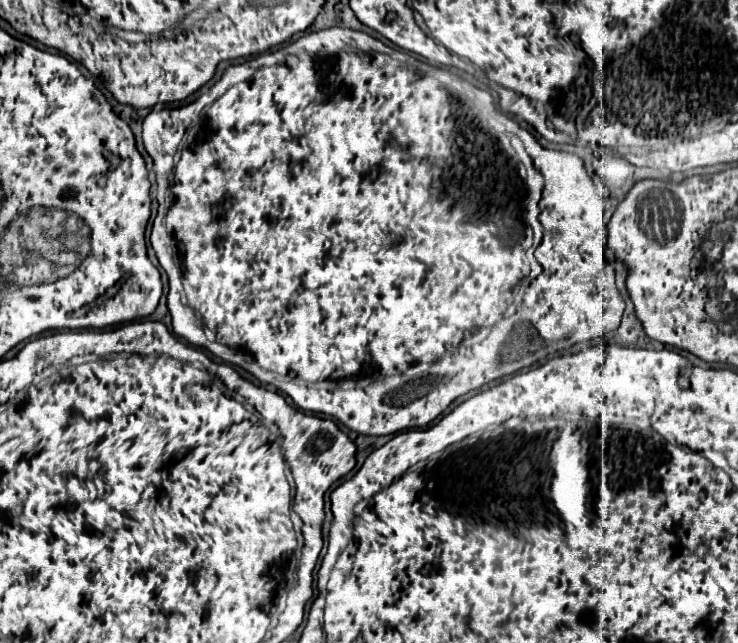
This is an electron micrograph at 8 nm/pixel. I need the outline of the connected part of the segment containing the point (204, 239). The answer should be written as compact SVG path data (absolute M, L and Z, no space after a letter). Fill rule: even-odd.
M334 26L334 27L331 27L331 28L329 28L329 29L326 29L326 30L322 30L322 32L312 32L312 34L306 34L306 36L302 36L302 38L298 38L298 40L296 40L296 42L292 42L292 44L288 44L288 46L282 46L282 48L278 48L278 50L274 50L274 52L264 52L264 54L260 54L260 56L256 56L256 58L252 58L252 60L248 60L248 64L232 64L232 65L230 65L230 66L228 66L228 68L227 68L227 69L226 69L226 71L225 71L225 73L224 73L224 74L223 74L223 76L222 76L222 78L221 78L221 79L220 79L220 80L219 80L219 81L217 81L217 82L216 82L216 84L214 84L214 85L213 85L213 86L212 86L212 87L211 87L211 88L210 88L210 89L209 89L209 90L208 90L208 92L206 92L206 93L204 93L204 94L202 94L202 95L201 95L201 96L200 96L200 97L199 97L199 98L198 98L198 99L197 99L197 100L195 100L195 101L194 101L194 102L192 102L192 103L190 103L190 104L188 104L188 105L186 105L186 106L180 106L180 108L156 108L156 110L152 110L152 112L150 112L150 114L148 114L148 116L146 116L146 118L144 118L144 120L143 120L143 122L142 122L142 138L143 138L143 143L144 143L144 146L145 146L145 149L146 149L146 150L148 150L148 154L150 154L150 156L152 156L152 160L153 160L153 168L157 168L157 169L158 169L158 170L157 170L157 171L156 171L156 179L157 179L157 182L158 182L158 183L161 183L161 182L160 182L160 179L168 179L168 180L166 180L166 181L169 181L169 179L171 179L171 177L172 177L172 173L173 173L173 168L174 168L174 180L172 180L172 184L170 184L170 192L172 192L172 196L174 196L174 198L172 198L172 206L170 206L170 210L168 210L168 212L164 212L164 232L168 232L168 240L156 240L156 228L152 228L152 236L150 236L150 242L152 242L152 248L154 248L154 252L156 252L156 258L158 258L158 262L160 262L160 266L162 266L162 268L164 268L164 270L166 270L166 274L168 274L168 282L170 282L170 292L168 292L168 310L170 310L170 314L172 314L172 328L174 328L174 332L176 332L176 334L178 334L178 336L182 336L182 338L186 338L186 340L188 340L188 342L190 342L190 344L192 344L192 346L200 346L200 348L206 348L206 350L208 350L208 352L212 352L212 354L214 354L214 356L218 356L218 358L220 358L220 360L222 360L222 362L226 362L226 364L232 364L232 366L238 366L238 368L242 368L242 370L246 370L246 372L250 372L250 374L252 374L252 376L254 376L254 378L258 378L258 380L260 380L260 382L262 382L262 384L270 384L270 386L274 386L274 388L276 388L276 390L280 390L280 392L284 392L284 394L288 394L288 396L290 396L290 398L292 398L292 400L294 400L294 404L296 404L296 406L298 406L298 408L302 408L302 410L312 410L312 412L322 412L322 414L326 414L326 416L332 416L332 418L334 418L334 419L335 419L335 420L338 420L338 422L340 422L340 424L344 424L344 426L346 426L346 428L350 428L350 430L354 430L354 432L358 432L358 434L372 434L372 436L386 436L386 434L398 434L398 432L404 432L404 430L410 430L410 428L424 428L424 426L428 426L428 424L430 424L430 422L434 422L434 420L436 420L436 418L438 418L438 416L440 416L440 414L442 414L442 412L444 412L444 410L446 410L446 408L448 408L448 406L450 406L450 404L452 404L452 402L454 402L454 400L456 400L456 398L458 398L458 396L464 396L464 394L468 394L468 392L472 392L472 390L480 390L480 388L482 388L482 386L486 386L486 384L488 384L488 382L492 382L492 380L498 380L498 378L502 378L502 376L510 376L510 374L514 374L514 372L518 372L518 370L522 370L522 368L530 368L530 366L534 366L534 364L538 364L538 362L540 362L540 360L544 360L544 358L546 358L546 356L550 356L550 354L556 354L556 352L562 352L562 350L568 350L568 348L572 348L572 346L574 346L574 344L578 344L578 342L586 342L586 340L592 340L592 338L600 338L600 336L604 336L604 334L606 334L606 332L610 332L610 330L616 330L616 328L618 328L618 326L620 326L620 318L622 318L622 312L624 312L624 300L622 300L622 294L620 294L620 290L618 290L618 286L617 286L617 284L616 284L616 270L615 270L615 268L623 268L623 264L621 264L621 263L620 263L620 262L618 262L618 261L614 261L614 262L617 262L617 263L613 263L613 264L612 264L612 260L610 260L610 258L606 258L606 240L608 240L608 230L606 230L606 224L608 224L608 220L610 220L610 214L608 214L608 212L606 212L606 210L604 210L604 204L602 204L602 202L600 202L600 198L598 198L598 196L596 196L596 190L594 190L594 184L592 184L592 182L590 182L590 178L588 178L588 174L586 174L586 170L584 170L584 164L582 164L582 160L580 160L580 158L578 158L578 156L576 156L576 154L570 154L570 152L560 152L560 150L548 150L548 148L542 148L542 146L540 146L540 144L538 144L538 142L536 142L536 138L534 138L534 136L532 136L532 134L530 134L530 132L528 132L528 130L524 130L524 128L520 128L520 126L518 126L518 124L516 124L516 122L514 122L514 120L512 120L512 118L508 118L508 116L506 116L506 114L501 114L501 113L500 113L500 111L499 111L499 110L498 110L498 109L497 109L497 108L496 108L496 106L495 106L495 105L494 105L494 103L493 103L493 98L492 98L492 96L491 96L491 94L490 94L490 92L489 92L489 91L487 91L487 90L484 90L484 89L480 89L480 88L478 88L478 87L476 87L476 86L475 86L475 85L473 85L473 84L472 84L472 83L470 83L470 82L468 82L468 81L466 81L466 80L464 80L464 79L462 79L462 78L460 78L460 76L456 76L456 74L450 74L450 72L448 72L448 70L442 70L442 68L434 68L434 66L430 66L430 64L424 64L424 62L420 62L420 60L416 60L416 58L414 58L414 56L410 56L410 54L404 54L404 50L392 50L392 48L388 48L388 46L386 46L386 44L382 44L382 42L380 42L380 40L376 40L376 38L373 38L373 37L372 37L372 36L368 36L368 34L366 34L366 33L364 33L364 32L361 32L361 31L355 31L355 30L352 30L352 29L349 29L349 28L344 28L344 27L340 27L340 26ZM505 124L506 124L506 129L507 129L507 130L508 130L508 131L509 131L509 133L507 133L507 132L505 132L505 133L504 133L504 134L501 134L501 133L500 133L500 132L501 132L501 131L502 131L502 130L503 130L503 129L504 129L504 127L505 127ZM180 132L186 132L186 134L190 134L190 146L188 146L188 148L184 148L184 150L182 150L182 152L180 152L180 162L178 162L178 166L176 166L176 168L174 168L174 154L176 154L176 148L178 148L178 144L180 144Z

